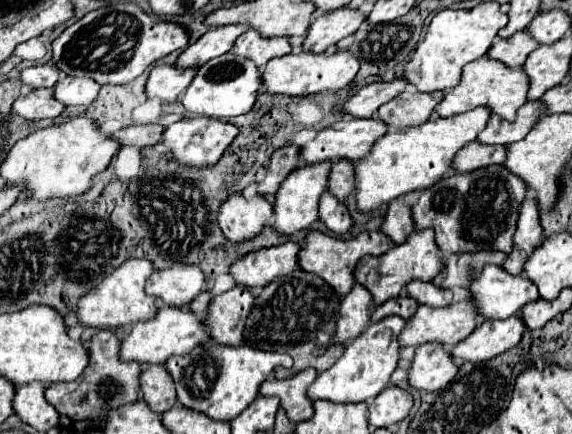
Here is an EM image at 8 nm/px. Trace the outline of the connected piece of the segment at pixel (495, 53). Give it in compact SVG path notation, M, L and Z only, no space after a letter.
M518 32L518 34L512 34L510 38L494 40L494 44L490 46L490 52L486 54L488 58L498 60L508 68L516 68L524 64L524 60L528 58L530 52L534 52L534 48L538 48L538 42L528 32Z

